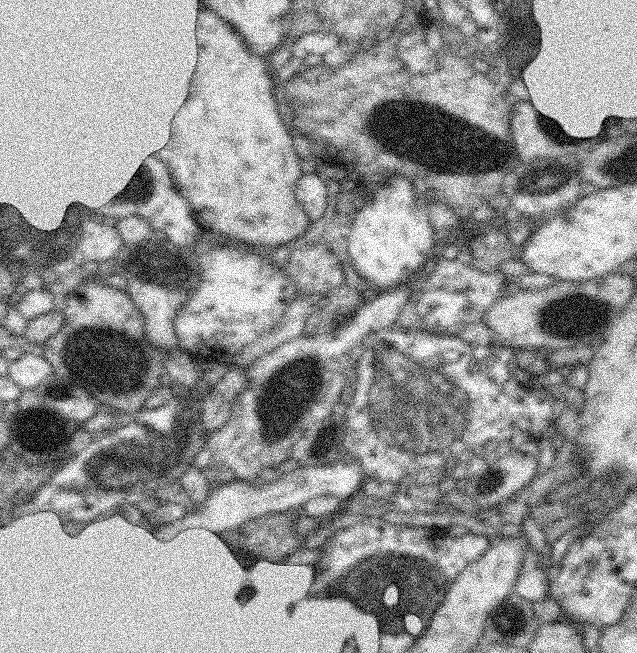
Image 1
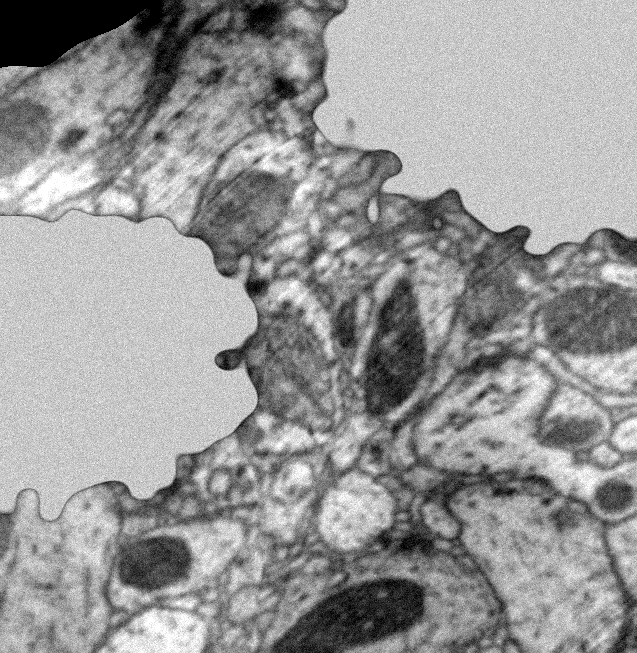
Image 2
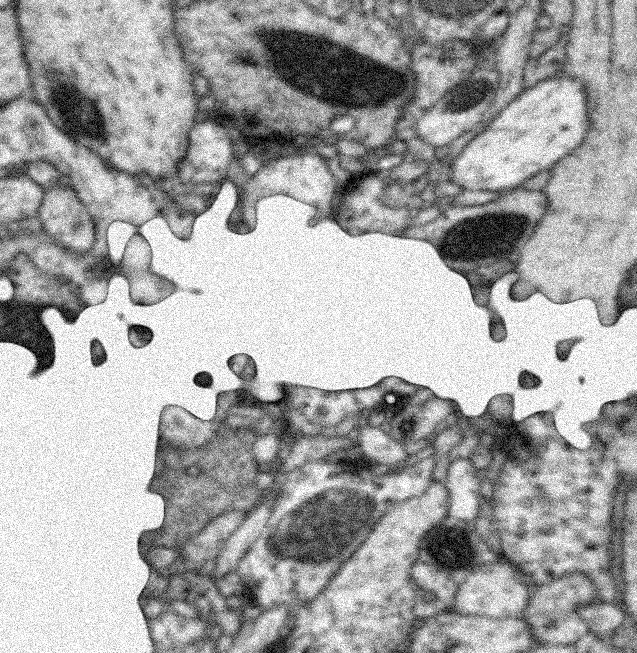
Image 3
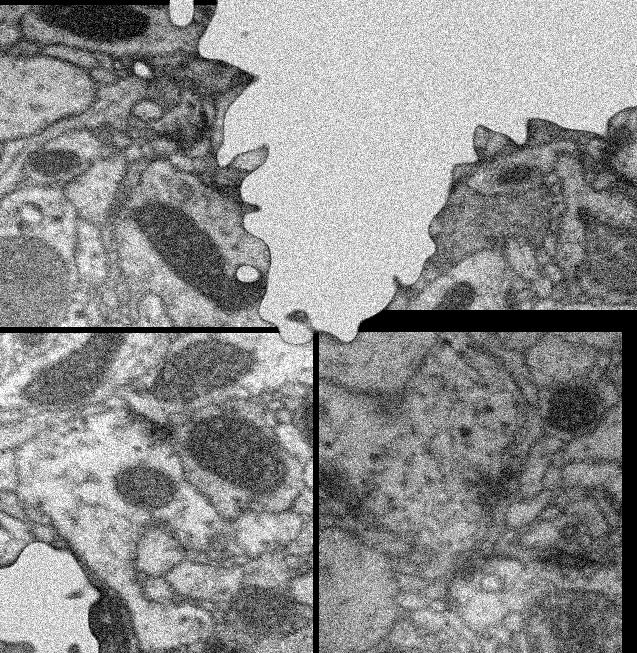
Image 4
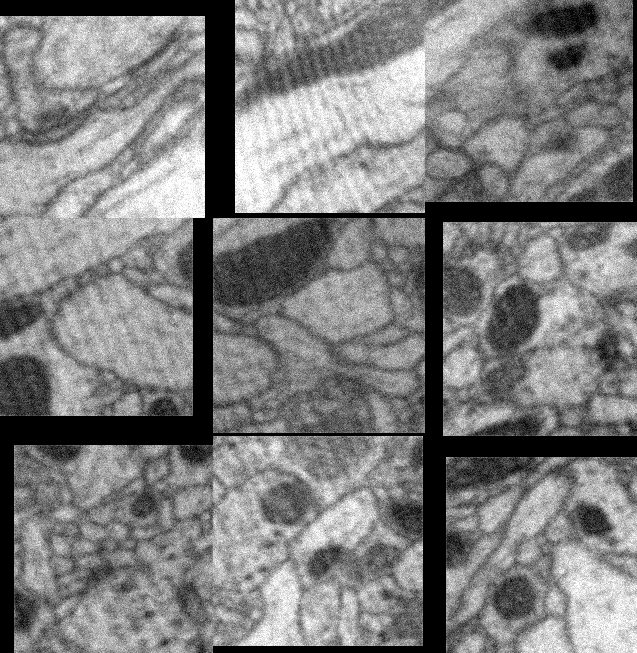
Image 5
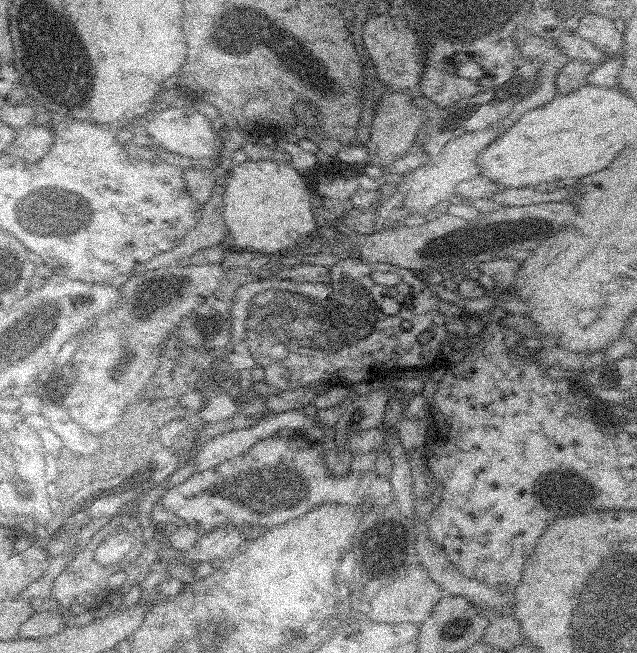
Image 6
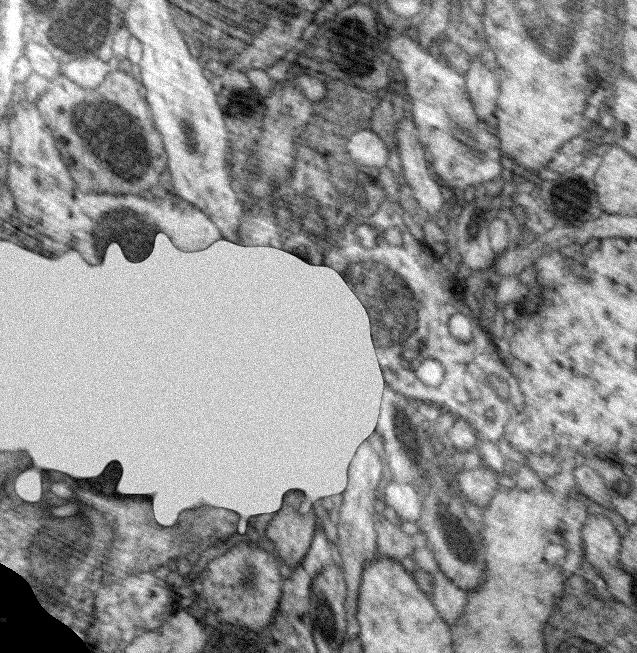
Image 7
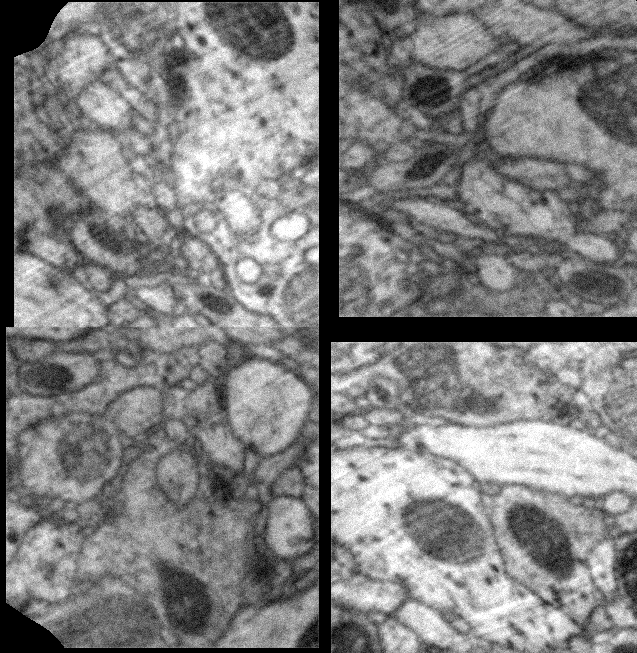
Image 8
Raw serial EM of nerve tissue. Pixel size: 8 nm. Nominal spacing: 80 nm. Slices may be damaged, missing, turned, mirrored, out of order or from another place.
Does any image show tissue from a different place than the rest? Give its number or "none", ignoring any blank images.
5

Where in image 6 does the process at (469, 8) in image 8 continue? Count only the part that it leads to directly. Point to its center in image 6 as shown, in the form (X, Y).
(453, 627)

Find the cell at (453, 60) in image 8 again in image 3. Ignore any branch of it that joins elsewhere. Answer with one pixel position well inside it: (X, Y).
(499, 592)

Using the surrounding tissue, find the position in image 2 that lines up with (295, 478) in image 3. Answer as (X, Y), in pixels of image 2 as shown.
(300, 212)

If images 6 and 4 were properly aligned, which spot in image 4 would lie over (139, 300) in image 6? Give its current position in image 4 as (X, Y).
(85, 382)

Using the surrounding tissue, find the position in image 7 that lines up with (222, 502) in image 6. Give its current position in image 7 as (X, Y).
(449, 99)

